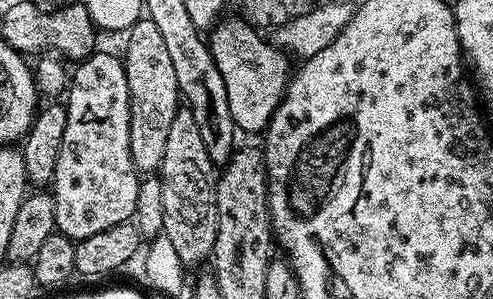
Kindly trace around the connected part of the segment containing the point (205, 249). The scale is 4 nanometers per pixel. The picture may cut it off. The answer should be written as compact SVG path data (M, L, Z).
M186 105L179 106L176 117L168 129L168 141L164 141L164 161L160 168L160 185L164 201L164 225L162 230L172 241L183 265L202 263L211 258L217 233L217 185L219 168L204 149L203 138L196 120Z

